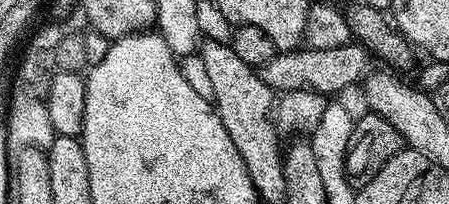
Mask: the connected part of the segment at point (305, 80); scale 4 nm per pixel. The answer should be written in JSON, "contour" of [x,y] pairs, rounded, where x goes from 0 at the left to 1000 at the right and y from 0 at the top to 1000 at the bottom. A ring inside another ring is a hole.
{"contour":[[[795,206],[739,245],[675,225],[653,255],[612,265],[595,314],[584,319],[579,368],[588,407],[619,461],[688,441],[735,480],[742,475],[742,451],[762,451],[786,412],[804,417],[829,348],[824,294],[829,299],[826,260]]]}

